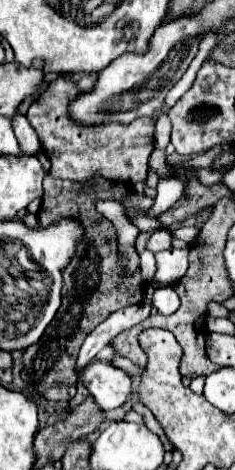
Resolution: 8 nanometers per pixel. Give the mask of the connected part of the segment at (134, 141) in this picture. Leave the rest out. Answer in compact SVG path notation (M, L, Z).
M56 78L48 84L44 94L40 94L38 100L32 102L28 108L28 122L38 132L38 138L44 146L46 156L50 158L52 166L48 174L52 178L64 178L74 182L84 182L92 178L94 174L100 174L108 180L120 180L120 182L144 182L148 172L148 156L152 152L154 144L154 126L156 118L136 118L130 124L106 124L106 126L80 126L66 118L66 104L72 94L78 94L80 90L72 86L64 78Z

